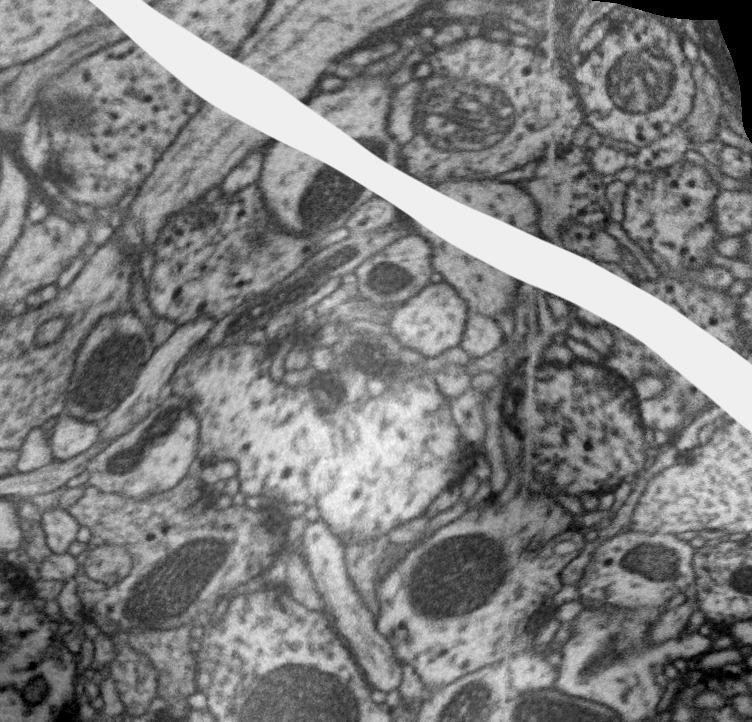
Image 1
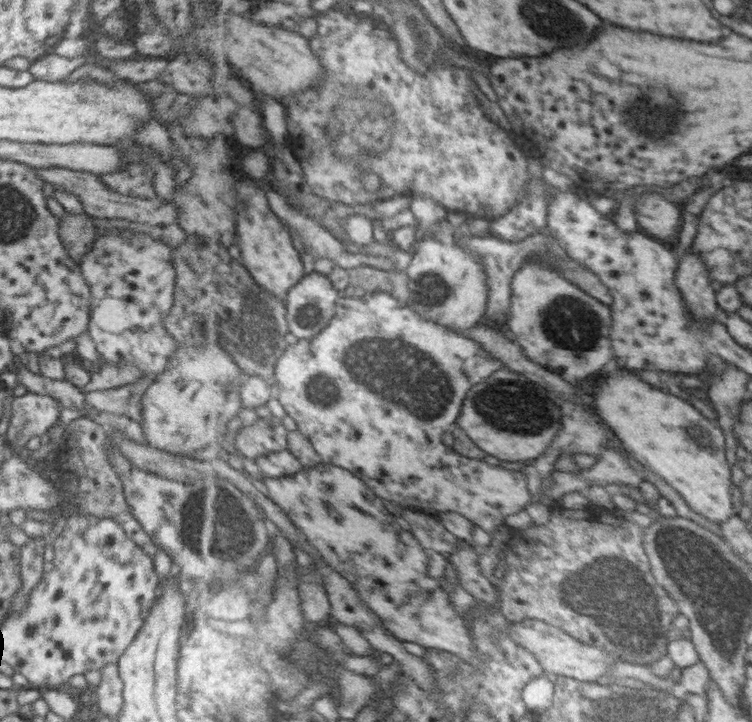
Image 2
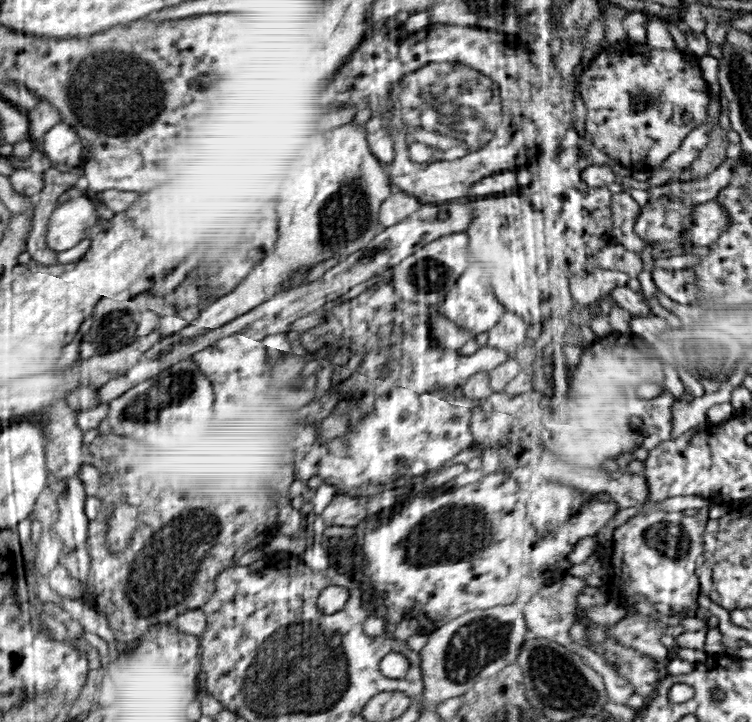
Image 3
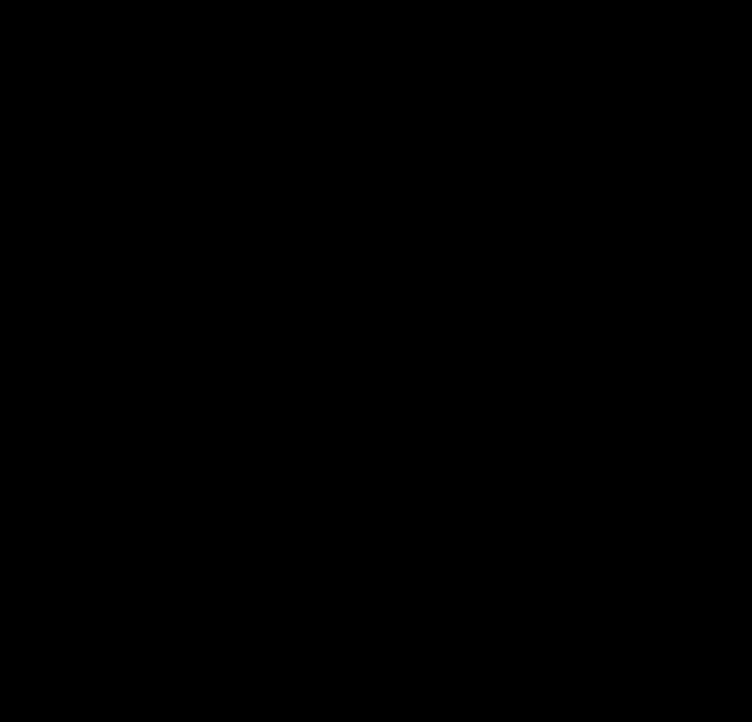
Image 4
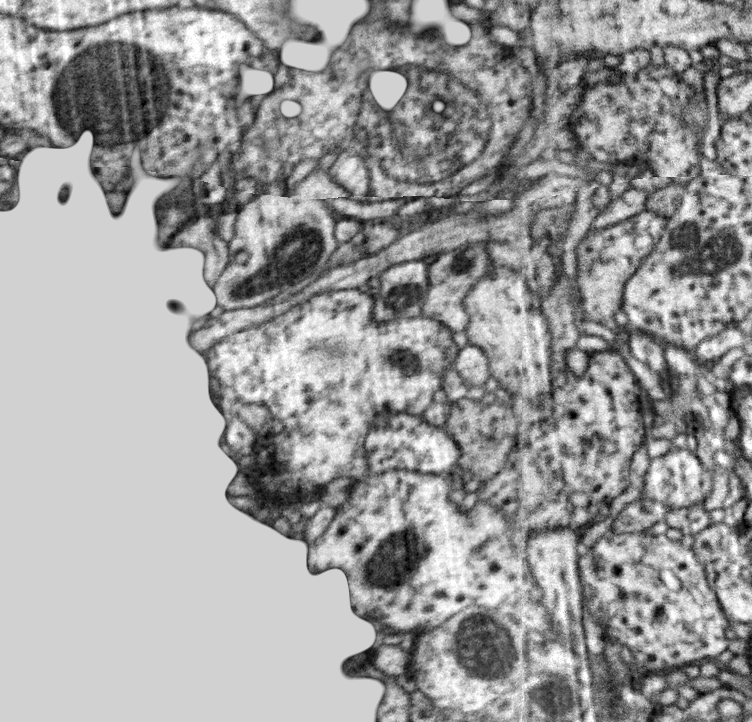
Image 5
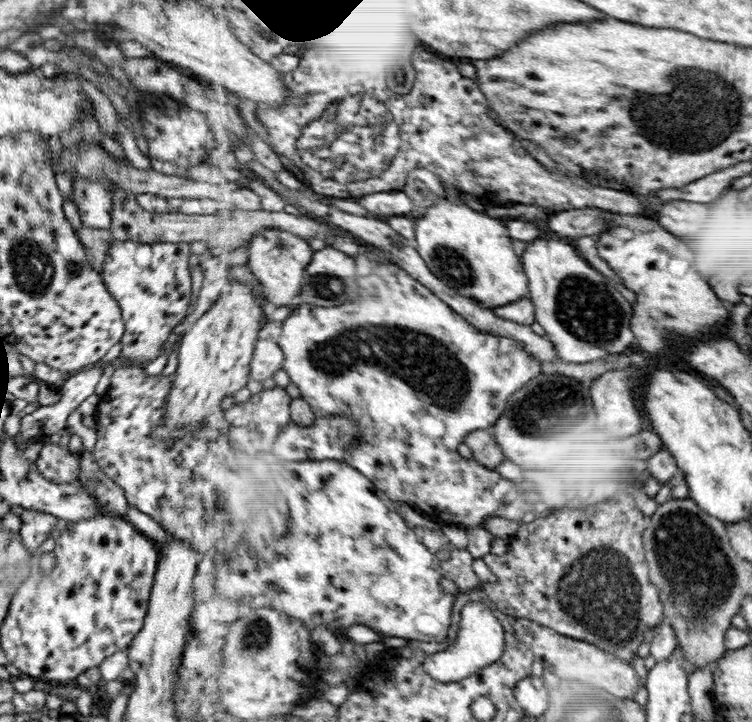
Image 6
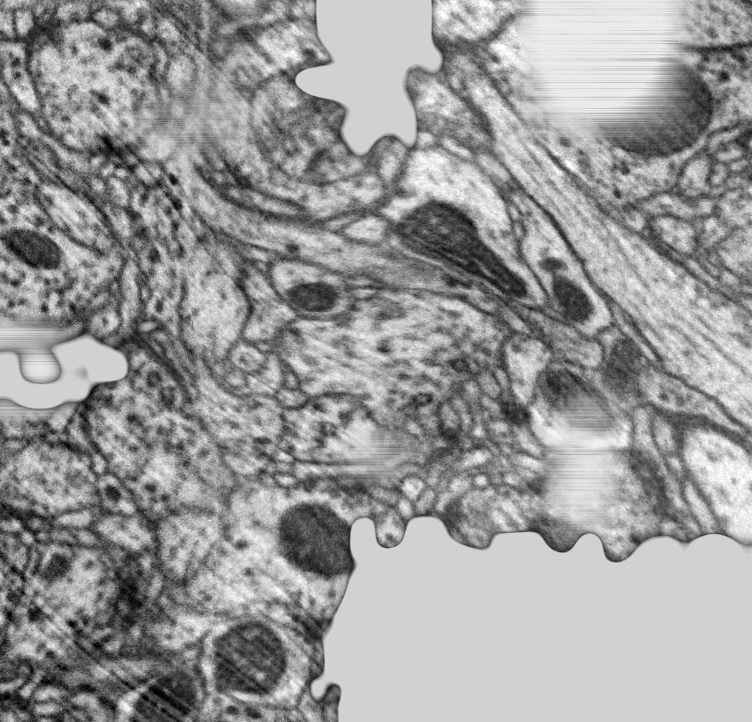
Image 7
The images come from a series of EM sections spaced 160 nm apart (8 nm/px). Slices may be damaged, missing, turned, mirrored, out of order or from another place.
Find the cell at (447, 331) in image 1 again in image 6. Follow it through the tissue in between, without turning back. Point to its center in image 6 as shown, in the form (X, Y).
(281, 258)

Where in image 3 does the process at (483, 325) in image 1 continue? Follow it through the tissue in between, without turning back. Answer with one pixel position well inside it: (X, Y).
(510, 331)

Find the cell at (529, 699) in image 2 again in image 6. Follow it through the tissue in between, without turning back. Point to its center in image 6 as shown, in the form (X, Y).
(532, 695)

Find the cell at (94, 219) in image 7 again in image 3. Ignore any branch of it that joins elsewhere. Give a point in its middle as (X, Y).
(709, 221)

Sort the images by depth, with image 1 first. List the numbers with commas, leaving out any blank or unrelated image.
1, 3, 7, 5, 6, 2

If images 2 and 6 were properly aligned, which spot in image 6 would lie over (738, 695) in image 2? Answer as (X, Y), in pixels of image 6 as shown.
(716, 703)

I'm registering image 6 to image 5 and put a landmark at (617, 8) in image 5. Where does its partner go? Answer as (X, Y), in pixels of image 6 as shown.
(148, 2)

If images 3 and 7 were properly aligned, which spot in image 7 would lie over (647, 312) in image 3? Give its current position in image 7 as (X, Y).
(108, 311)

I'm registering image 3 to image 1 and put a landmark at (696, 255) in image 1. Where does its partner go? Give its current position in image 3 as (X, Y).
(688, 263)

